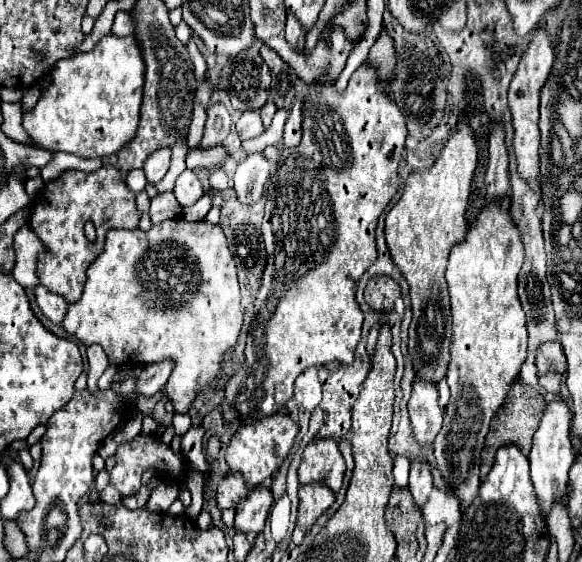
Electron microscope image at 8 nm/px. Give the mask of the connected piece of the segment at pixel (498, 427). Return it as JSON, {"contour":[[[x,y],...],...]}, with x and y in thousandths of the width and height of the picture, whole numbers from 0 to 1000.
{"contour":[[[892,678],[881,681],[881,692],[875,696],[875,706],[871,706],[871,717],[868,724],[847,742],[844,749],[844,763],[837,770],[837,785],[833,785],[833,795],[830,795],[830,806],[826,806],[826,852],[837,849],[840,835],[847,831],[847,820],[851,820],[851,806],[861,792],[888,792],[895,802],[902,802],[902,813],[909,810],[909,799],[912,799],[912,781],[916,781],[916,770],[923,767],[923,756],[936,735],[936,706],[933,699],[912,692],[912,689],[902,689],[895,685]]]}

